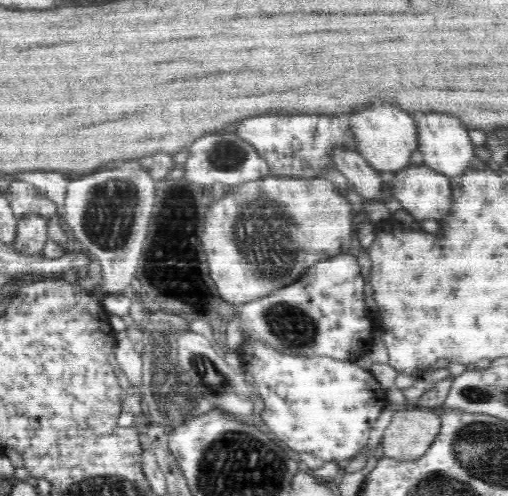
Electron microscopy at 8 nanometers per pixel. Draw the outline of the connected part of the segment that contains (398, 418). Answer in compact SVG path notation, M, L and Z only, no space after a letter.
M416 405L393 413L381 449L386 457L410 461L425 455L440 432L440 417L431 408Z

